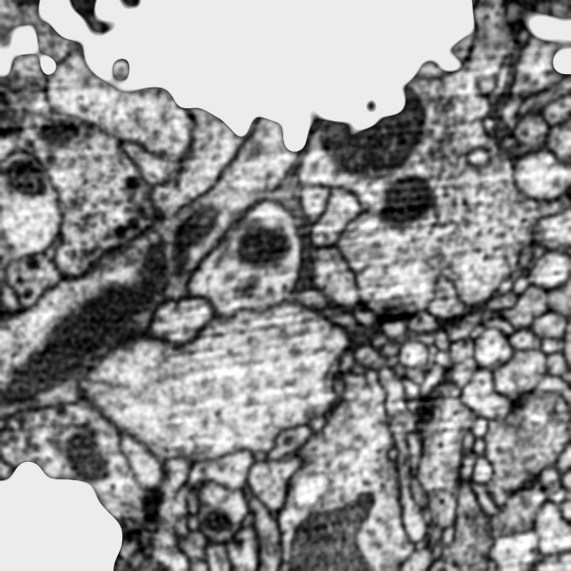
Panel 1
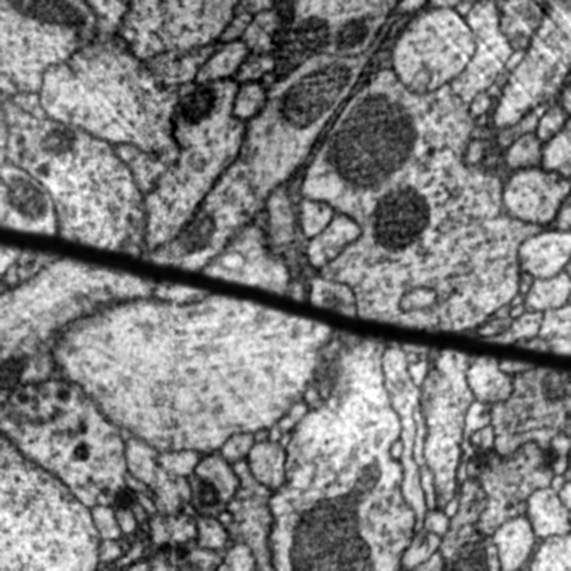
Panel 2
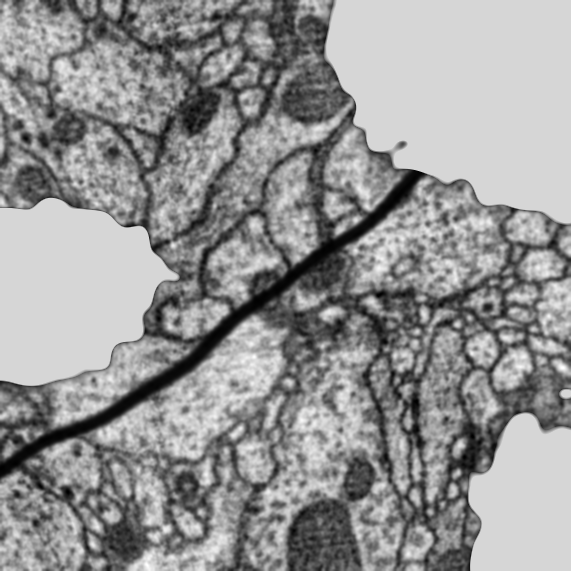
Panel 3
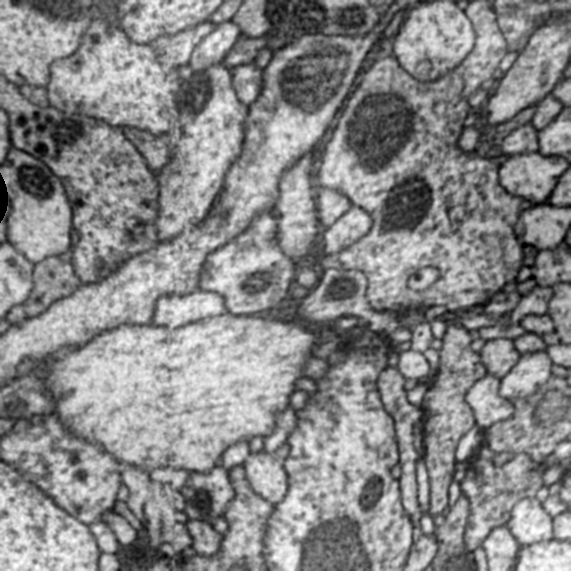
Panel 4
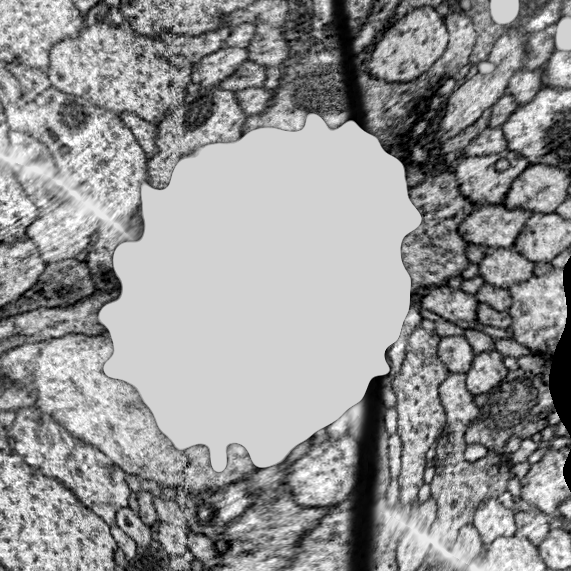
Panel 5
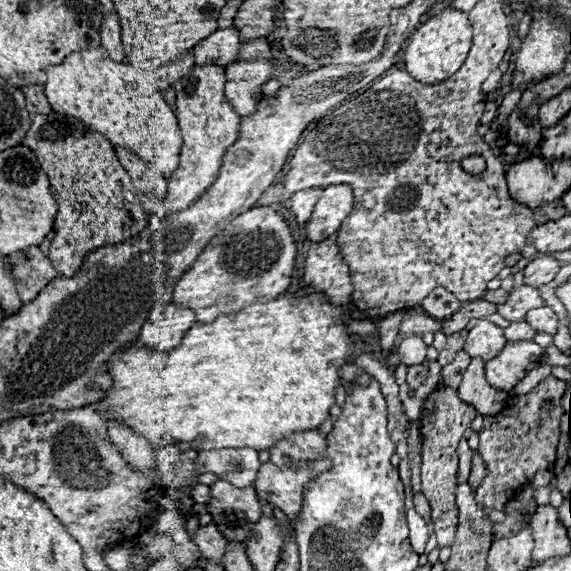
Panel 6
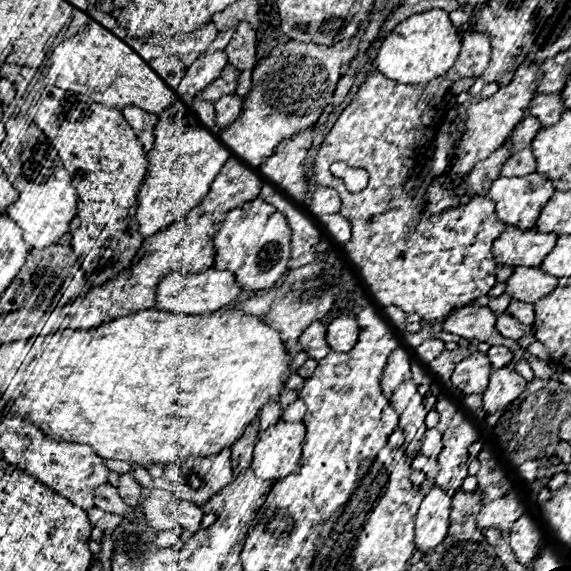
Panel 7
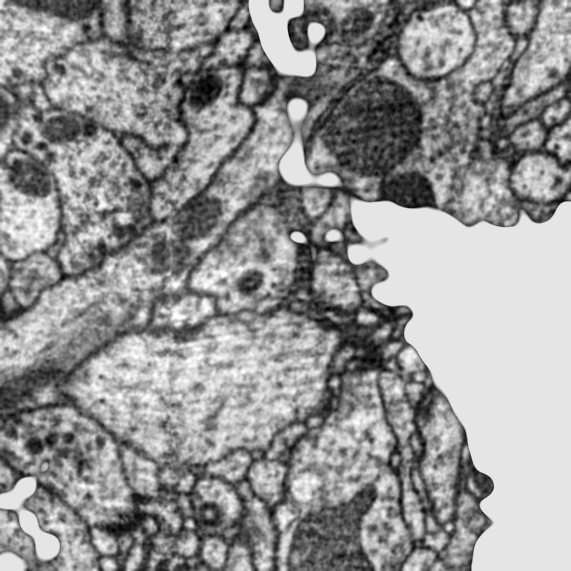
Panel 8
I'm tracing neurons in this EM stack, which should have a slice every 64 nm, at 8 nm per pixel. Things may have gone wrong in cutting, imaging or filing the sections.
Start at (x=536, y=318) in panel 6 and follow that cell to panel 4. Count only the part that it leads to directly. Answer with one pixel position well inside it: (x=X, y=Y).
(x=533, y=324)

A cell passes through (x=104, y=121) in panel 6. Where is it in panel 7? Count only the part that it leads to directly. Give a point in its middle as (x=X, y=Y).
(x=116, y=63)

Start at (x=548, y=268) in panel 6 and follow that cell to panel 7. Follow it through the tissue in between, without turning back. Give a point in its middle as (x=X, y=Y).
(x=527, y=284)

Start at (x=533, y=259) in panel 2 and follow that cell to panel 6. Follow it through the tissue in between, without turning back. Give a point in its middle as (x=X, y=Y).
(x=557, y=237)

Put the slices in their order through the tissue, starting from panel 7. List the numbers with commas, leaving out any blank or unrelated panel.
7, 5, 3, 4, 2, 8, 1, 6

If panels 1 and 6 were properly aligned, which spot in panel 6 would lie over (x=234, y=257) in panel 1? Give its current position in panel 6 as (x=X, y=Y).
(x=219, y=264)

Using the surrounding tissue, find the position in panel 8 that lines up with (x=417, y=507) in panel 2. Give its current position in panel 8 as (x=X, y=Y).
(x=415, y=519)

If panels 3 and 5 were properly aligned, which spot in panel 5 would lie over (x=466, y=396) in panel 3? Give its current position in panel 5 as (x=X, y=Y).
(x=442, y=396)

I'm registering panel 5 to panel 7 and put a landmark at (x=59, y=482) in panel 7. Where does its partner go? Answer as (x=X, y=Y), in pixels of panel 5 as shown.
(x=85, y=492)

